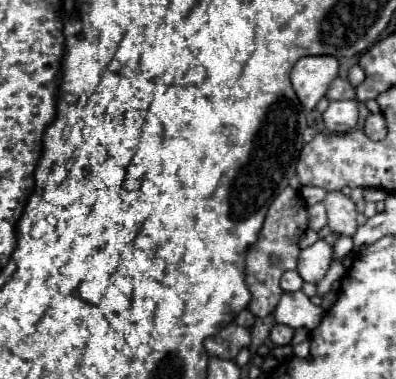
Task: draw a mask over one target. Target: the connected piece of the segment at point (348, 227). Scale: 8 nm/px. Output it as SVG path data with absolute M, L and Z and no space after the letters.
M331 191L327 193L327 199L323 201L327 207L327 225L335 235L345 235L345 237L353 237L357 231L357 209L355 203L343 195L341 191Z

